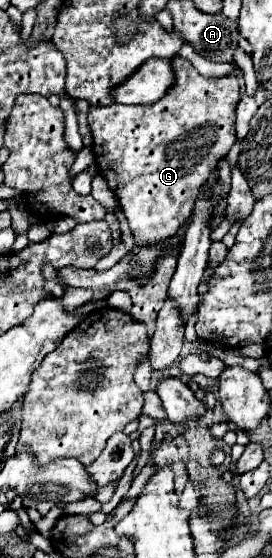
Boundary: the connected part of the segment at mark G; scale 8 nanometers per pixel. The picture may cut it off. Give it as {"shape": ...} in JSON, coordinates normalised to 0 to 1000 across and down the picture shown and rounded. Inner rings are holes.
{"shape":[[[662,100],[632,104],[632,122],[647,151],[574,186],[346,190],[324,201],[360,305],[434,351],[500,441],[596,434],[691,398],[743,326],[868,254],[875,143],[860,136],[750,140]]]}

